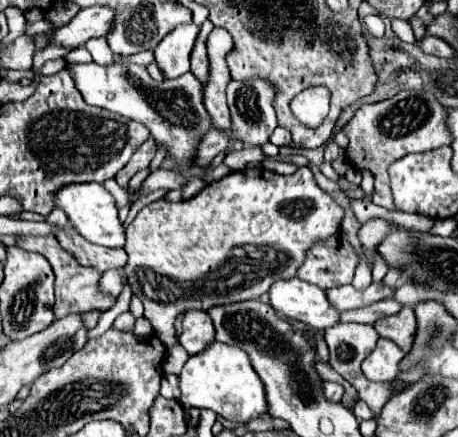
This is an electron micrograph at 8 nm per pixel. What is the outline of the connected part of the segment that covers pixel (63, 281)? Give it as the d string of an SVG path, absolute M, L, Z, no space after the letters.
M46 234L46 236L18 236L16 240L16 246L26 250L26 252L38 252L42 254L54 274L56 274L56 304L54 304L54 314L78 314L78 312L90 312L90 310L108 310L114 306L116 302L116 296L110 296L110 294L104 294L100 288L98 288L98 282L100 282L100 272L94 270L94 268L86 268L82 264L78 264L56 240L54 234Z

